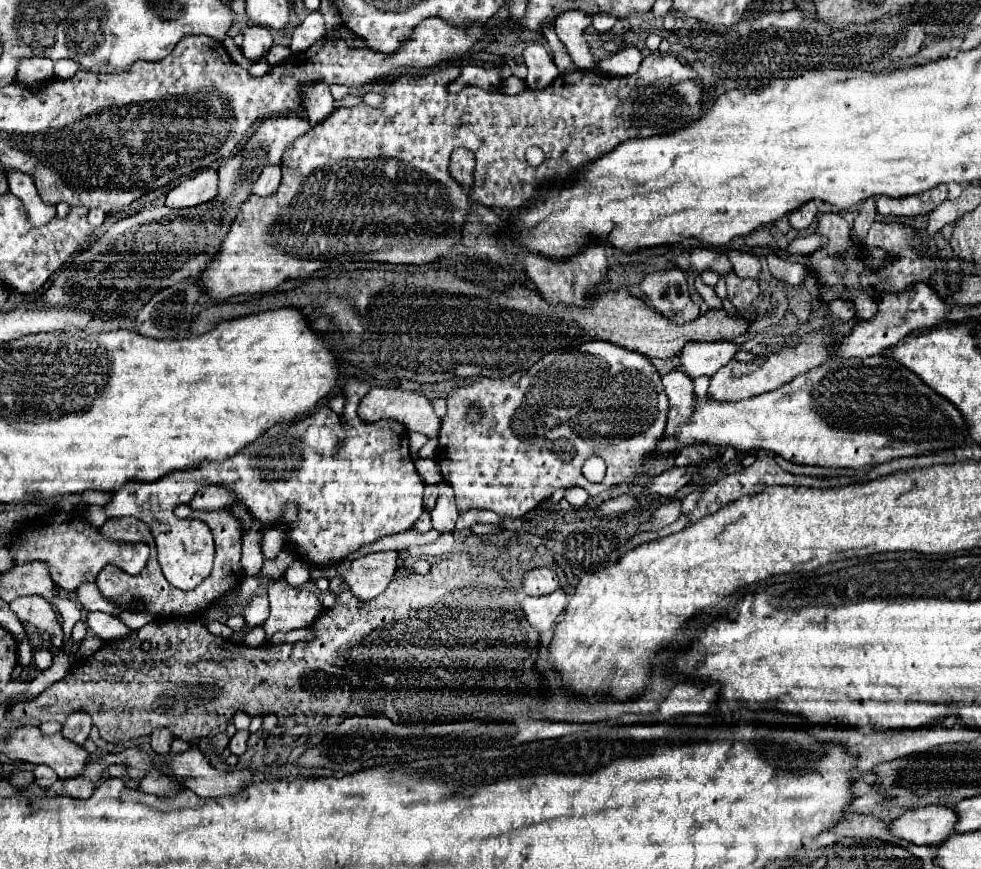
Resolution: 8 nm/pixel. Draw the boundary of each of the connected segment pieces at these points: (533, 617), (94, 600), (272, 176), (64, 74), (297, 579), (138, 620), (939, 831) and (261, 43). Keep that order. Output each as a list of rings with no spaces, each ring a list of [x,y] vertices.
[[[557,589],[547,597],[525,597],[521,601],[521,611],[525,613],[525,619],[539,633],[551,629],[557,617],[565,611],[565,607],[567,607],[567,597],[563,589]]]
[[[81,583],[77,587],[77,597],[79,597],[81,605],[87,611],[103,611],[103,613],[111,613],[111,615],[119,615],[121,613],[121,609],[113,601],[109,601],[109,599],[105,599],[101,595],[101,591],[97,589],[95,583]]]
[[[269,165],[263,169],[263,173],[259,175],[259,179],[253,185],[253,193],[261,195],[261,197],[269,197],[277,191],[281,181],[281,167],[279,165]]]
[[[61,59],[55,63],[55,77],[59,77],[59,79],[67,79],[67,77],[75,75],[77,71],[79,71],[79,65],[71,59]]]
[[[303,561],[293,563],[293,565],[285,571],[285,581],[287,581],[289,585],[301,587],[307,579],[309,579],[309,567],[307,567]]]
[[[123,611],[119,615],[119,619],[123,619],[123,623],[127,623],[127,627],[131,627],[131,631],[137,631],[143,625],[147,625],[149,621],[153,621],[153,617],[149,613],[133,613],[133,611]]]
[[[927,805],[911,809],[891,821],[897,837],[917,845],[939,845],[947,835],[955,833],[955,809],[947,805]]]
[[[253,25],[253,27],[247,27],[243,31],[243,55],[251,61],[257,61],[261,59],[263,55],[269,53],[273,45],[273,35],[267,27],[261,27],[261,25]]]

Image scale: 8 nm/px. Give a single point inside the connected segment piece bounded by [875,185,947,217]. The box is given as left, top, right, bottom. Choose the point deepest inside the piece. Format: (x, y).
(922, 204)

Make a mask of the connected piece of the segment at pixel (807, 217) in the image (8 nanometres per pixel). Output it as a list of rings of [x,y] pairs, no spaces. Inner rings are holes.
[[[807,201],[807,203],[801,205],[799,209],[791,211],[787,217],[789,217],[789,223],[791,223],[793,229],[807,229],[807,227],[813,223],[815,215],[817,215],[817,205],[815,205],[815,201]]]

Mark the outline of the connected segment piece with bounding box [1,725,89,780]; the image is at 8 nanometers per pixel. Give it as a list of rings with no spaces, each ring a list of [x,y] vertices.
[[[23,725],[11,733],[11,737],[1,745],[1,753],[11,757],[13,761],[29,761],[33,765],[47,765],[51,767],[59,779],[67,780],[77,777],[83,773],[89,753],[79,745],[69,739],[65,739],[61,733],[57,735],[43,735],[35,725]]]

